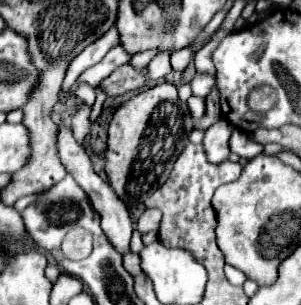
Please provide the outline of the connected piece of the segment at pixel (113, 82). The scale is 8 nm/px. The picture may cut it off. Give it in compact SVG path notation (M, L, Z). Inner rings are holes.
M122 65L102 81L102 87L108 93L108 97L116 97L134 89L142 89L146 87L146 83L148 83L148 67L136 69L132 65Z

